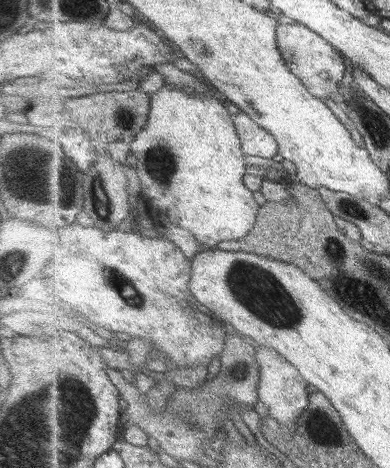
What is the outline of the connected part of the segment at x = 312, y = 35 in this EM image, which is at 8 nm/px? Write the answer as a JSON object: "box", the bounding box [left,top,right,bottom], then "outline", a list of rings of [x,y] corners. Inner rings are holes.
{"box":[277,23,346,99],"outline":[[[293,23],[279,24],[277,29],[278,49],[282,51],[288,67],[292,69],[306,88],[308,88],[318,99],[333,98],[338,91],[340,81],[346,77],[346,61],[328,40],[324,39],[318,32],[312,31],[308,26]]]}

